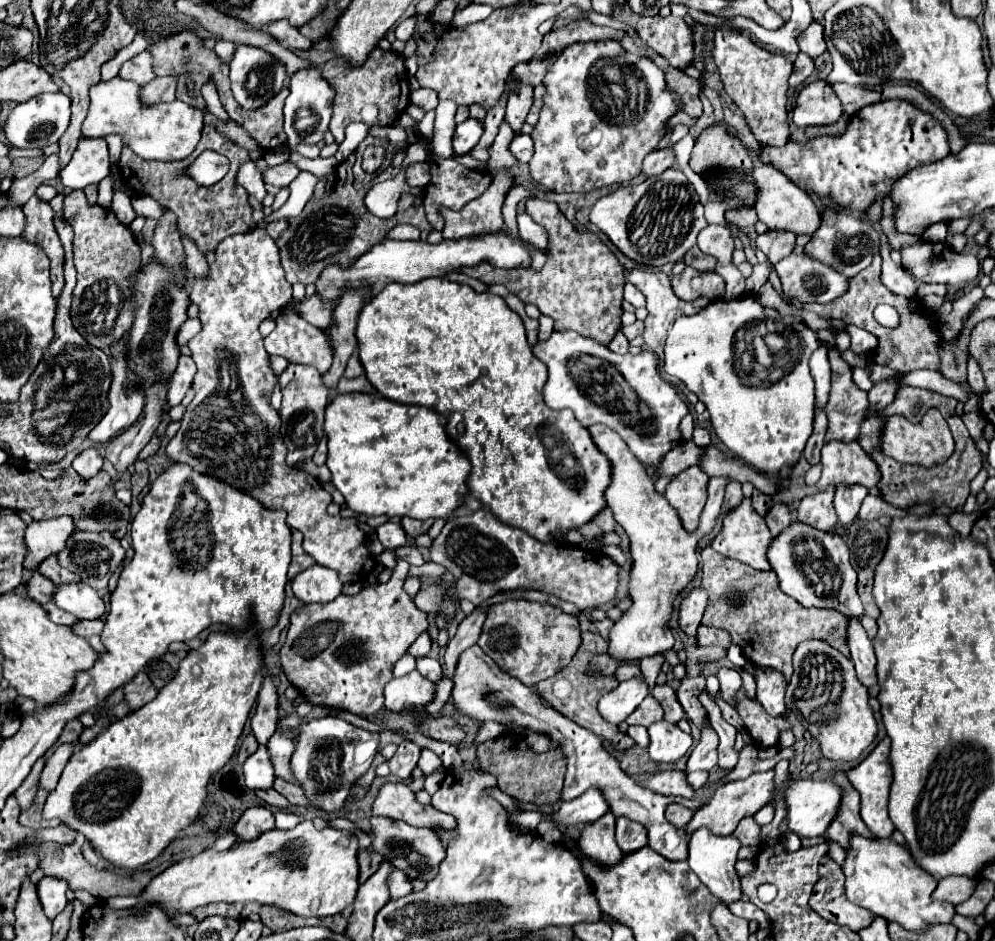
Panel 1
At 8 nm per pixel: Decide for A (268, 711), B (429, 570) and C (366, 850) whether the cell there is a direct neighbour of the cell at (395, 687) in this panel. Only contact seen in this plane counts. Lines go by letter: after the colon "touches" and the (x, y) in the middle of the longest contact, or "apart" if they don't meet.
A: apart
B: apart
C: apart

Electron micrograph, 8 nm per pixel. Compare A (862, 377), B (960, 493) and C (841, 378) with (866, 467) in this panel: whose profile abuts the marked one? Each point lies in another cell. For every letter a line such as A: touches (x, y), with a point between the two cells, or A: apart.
A: apart
B: touches (872, 460)
C: touches (841, 440)

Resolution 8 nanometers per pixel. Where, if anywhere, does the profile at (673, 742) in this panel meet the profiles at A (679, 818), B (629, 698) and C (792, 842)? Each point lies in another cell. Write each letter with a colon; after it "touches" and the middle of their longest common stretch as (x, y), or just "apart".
A: apart
B: apart
C: apart

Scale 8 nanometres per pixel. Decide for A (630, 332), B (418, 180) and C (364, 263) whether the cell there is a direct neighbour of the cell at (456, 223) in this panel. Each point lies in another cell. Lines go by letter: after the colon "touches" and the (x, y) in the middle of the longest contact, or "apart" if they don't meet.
A: apart
B: apart
C: touches (472, 235)

